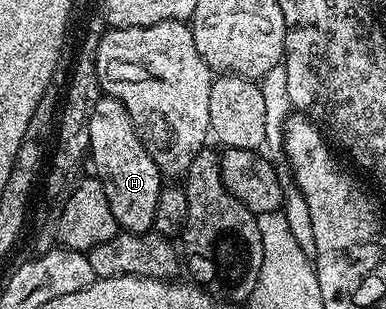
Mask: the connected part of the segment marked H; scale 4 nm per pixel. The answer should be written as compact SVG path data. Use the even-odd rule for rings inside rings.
M101 95L89 121L88 152L91 163L96 164L94 175L102 183L102 191L106 191L117 226L129 233L146 233L154 223L162 174L132 121L133 114L117 97Z

